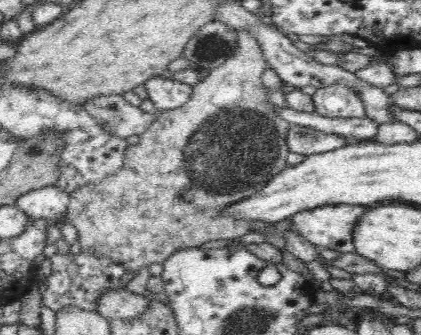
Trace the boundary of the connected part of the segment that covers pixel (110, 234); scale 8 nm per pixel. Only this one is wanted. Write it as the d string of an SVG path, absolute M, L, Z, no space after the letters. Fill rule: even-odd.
M237 31L238 32L238 40L236 47L236 51L231 54L230 58L220 67L215 68L213 70L210 70L209 74L206 78L203 78L203 81L200 81L198 84L195 84L195 86L192 87L192 98L189 100L189 102L183 104L183 106L179 106L179 108L175 108L175 110L170 111L160 111L160 113L157 115L157 118L146 128L146 131L143 132L142 135L140 135L140 139L137 144L134 145L128 145L127 150L125 152L125 160L123 162L123 166L121 166L121 169L119 172L115 172L113 174L110 174L107 176L106 179L103 179L100 183L91 183L82 187L79 187L78 189L75 189L70 195L70 203L67 209L67 212L65 214L65 219L63 221L69 222L75 227L77 227L77 240L79 240L81 251L87 251L87 253L93 253L93 255L97 255L97 257L102 257L105 255L105 257L109 259L113 259L115 263L121 263L123 265L123 268L125 268L125 272L131 272L133 276L135 276L140 268L148 267L150 264L153 264L153 262L158 262L161 264L164 264L164 260L167 260L168 256L171 256L174 252L180 251L184 248L189 247L198 247L204 242L209 242L210 240L233 240L234 238L241 238L241 236L245 236L248 232L251 232L251 219L237 219L237 217L229 217L229 215L223 215L223 208L227 208L229 204L235 204L235 202L239 202L239 200L245 200L245 198L249 198L249 196L253 196L255 192L259 192L264 186L267 186L269 184L269 181L272 178L275 178L279 172L283 171L288 165L287 165L287 156L290 153L289 145L287 145L287 132L289 132L289 128L291 128L291 123L279 116L279 113L275 111L275 105L269 102L269 96L267 95L268 88L266 88L262 84L262 74L263 70L266 69L267 63L264 60L261 46L259 43L257 43L257 40L255 40L255 37L251 35L251 33L247 33L247 31Z

